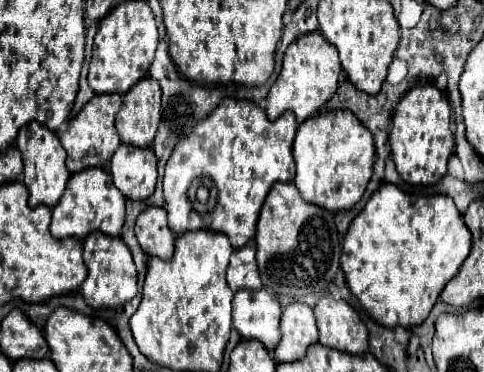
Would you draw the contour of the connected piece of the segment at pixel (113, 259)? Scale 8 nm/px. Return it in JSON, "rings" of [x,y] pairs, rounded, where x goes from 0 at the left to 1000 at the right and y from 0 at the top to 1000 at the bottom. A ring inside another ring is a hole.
{"rings":[[[209,624],[184,629],[171,656],[171,699],[184,720],[184,742],[171,758],[167,780],[171,780],[176,812],[188,828],[242,828],[267,812],[283,790],[283,726],[279,726],[271,677],[250,640],[209,634]]]}

